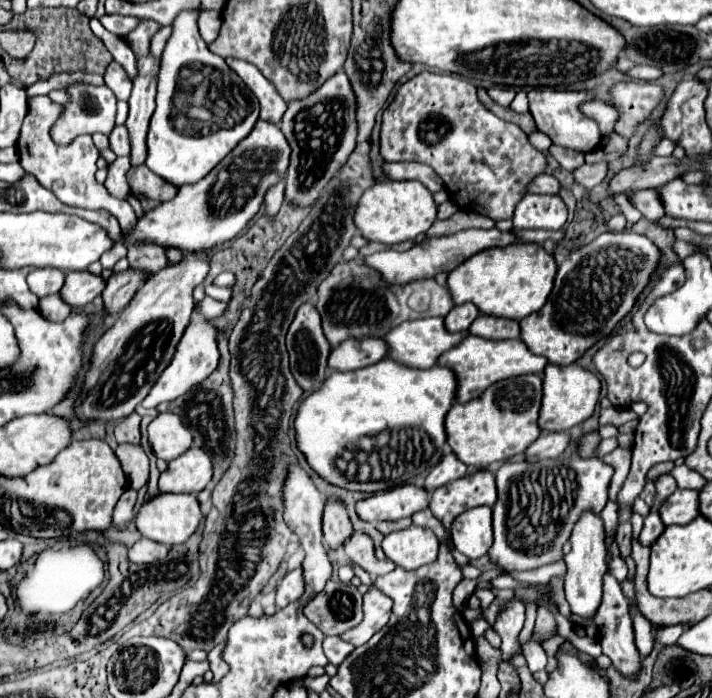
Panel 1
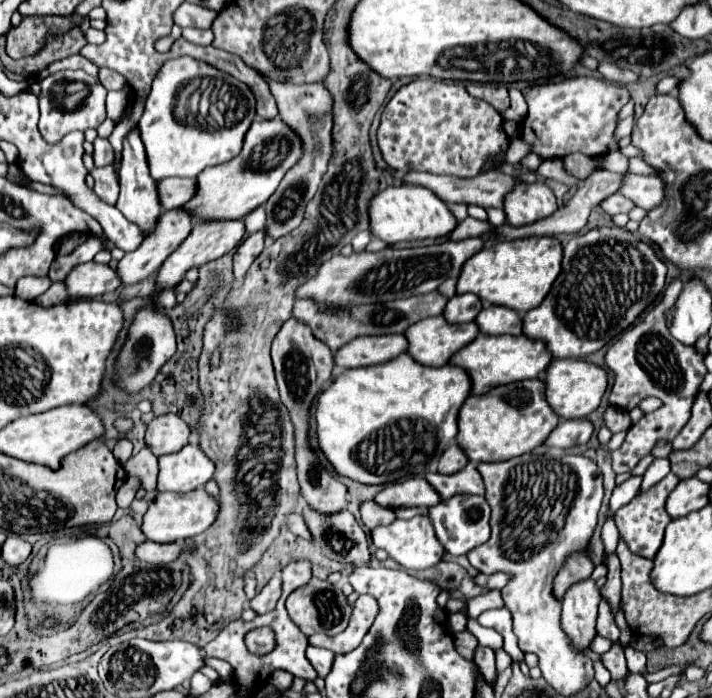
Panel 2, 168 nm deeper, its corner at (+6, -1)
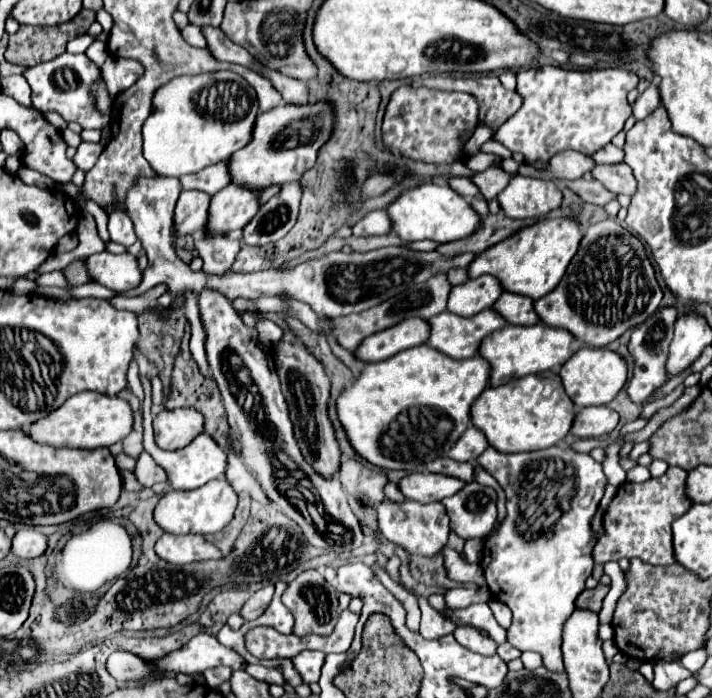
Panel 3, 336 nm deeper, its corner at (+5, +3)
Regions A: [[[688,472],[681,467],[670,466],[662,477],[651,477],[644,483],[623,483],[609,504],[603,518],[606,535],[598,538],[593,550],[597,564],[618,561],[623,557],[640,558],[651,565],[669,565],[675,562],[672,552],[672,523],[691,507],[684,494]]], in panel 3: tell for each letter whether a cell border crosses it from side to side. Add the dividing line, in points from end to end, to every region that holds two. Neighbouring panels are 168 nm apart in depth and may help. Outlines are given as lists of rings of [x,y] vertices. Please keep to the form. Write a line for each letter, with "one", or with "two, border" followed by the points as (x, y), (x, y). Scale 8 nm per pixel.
A: one

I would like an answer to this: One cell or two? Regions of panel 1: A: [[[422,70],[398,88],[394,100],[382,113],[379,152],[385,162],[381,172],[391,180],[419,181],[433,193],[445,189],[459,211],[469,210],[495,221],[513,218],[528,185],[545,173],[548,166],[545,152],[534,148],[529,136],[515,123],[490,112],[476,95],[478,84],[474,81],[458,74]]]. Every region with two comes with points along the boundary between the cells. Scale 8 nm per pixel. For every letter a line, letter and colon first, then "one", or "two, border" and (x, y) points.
A: two, border (385, 162), (413, 160), (425, 163), (439, 177), (444, 188)

